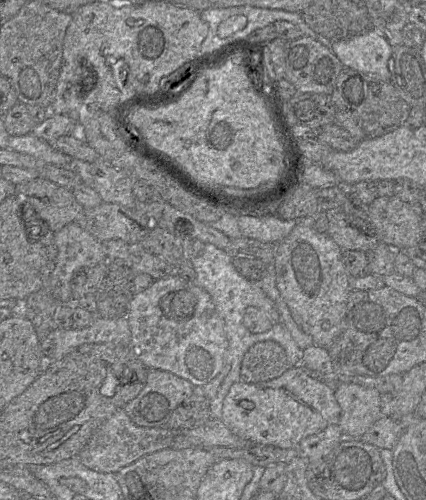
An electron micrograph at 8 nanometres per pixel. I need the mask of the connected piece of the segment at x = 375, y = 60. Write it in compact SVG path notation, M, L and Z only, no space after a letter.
M377 30L339 41L332 41L330 49L343 67L360 71L383 81L390 81L388 60L393 46Z

